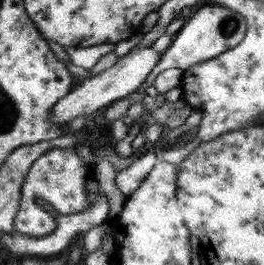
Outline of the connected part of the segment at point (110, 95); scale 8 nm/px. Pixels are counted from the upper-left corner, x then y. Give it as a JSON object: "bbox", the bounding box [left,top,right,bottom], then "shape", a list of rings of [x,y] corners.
{"bbox":[50,47,163,125],"shape":[[[151,47],[150,48],[137,48],[137,50],[132,50],[128,52],[122,58],[119,58],[112,67],[96,74],[95,76],[84,79],[84,82],[80,86],[74,87],[72,91],[69,92],[67,96],[62,97],[53,108],[50,108],[50,122],[60,123],[60,125],[65,125],[68,122],[72,124],[80,123],[83,118],[96,112],[99,108],[108,107],[115,100],[119,100],[132,94],[138,90],[138,88],[147,80],[148,76],[151,74],[152,70],[158,62],[161,60],[163,52],[155,52]]]}

